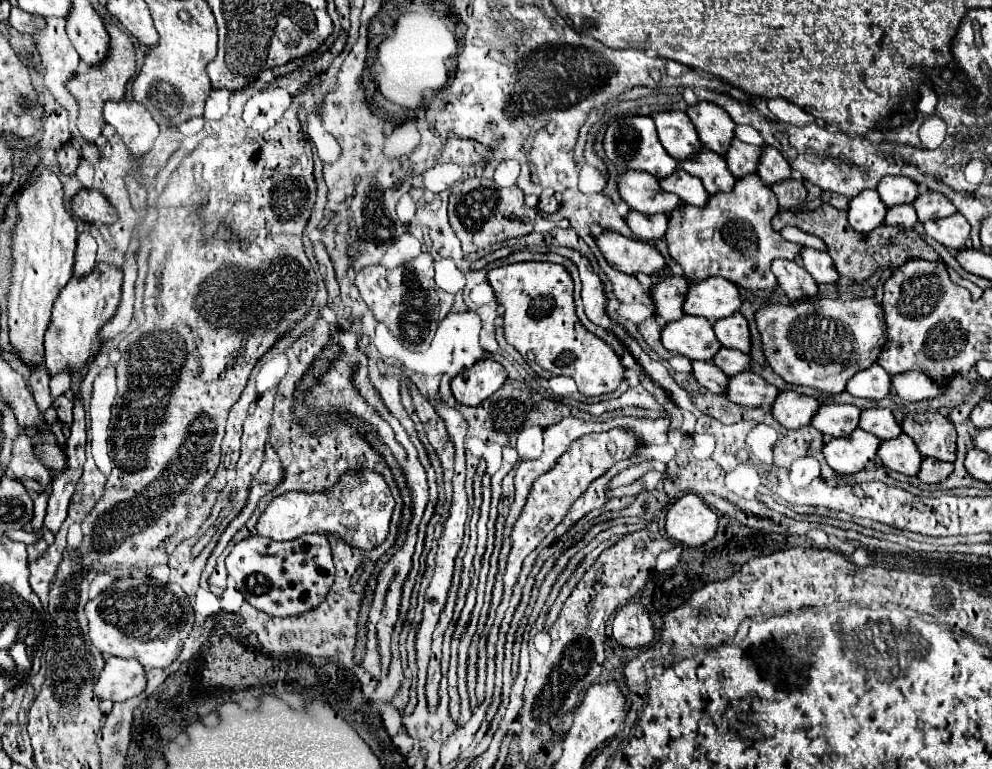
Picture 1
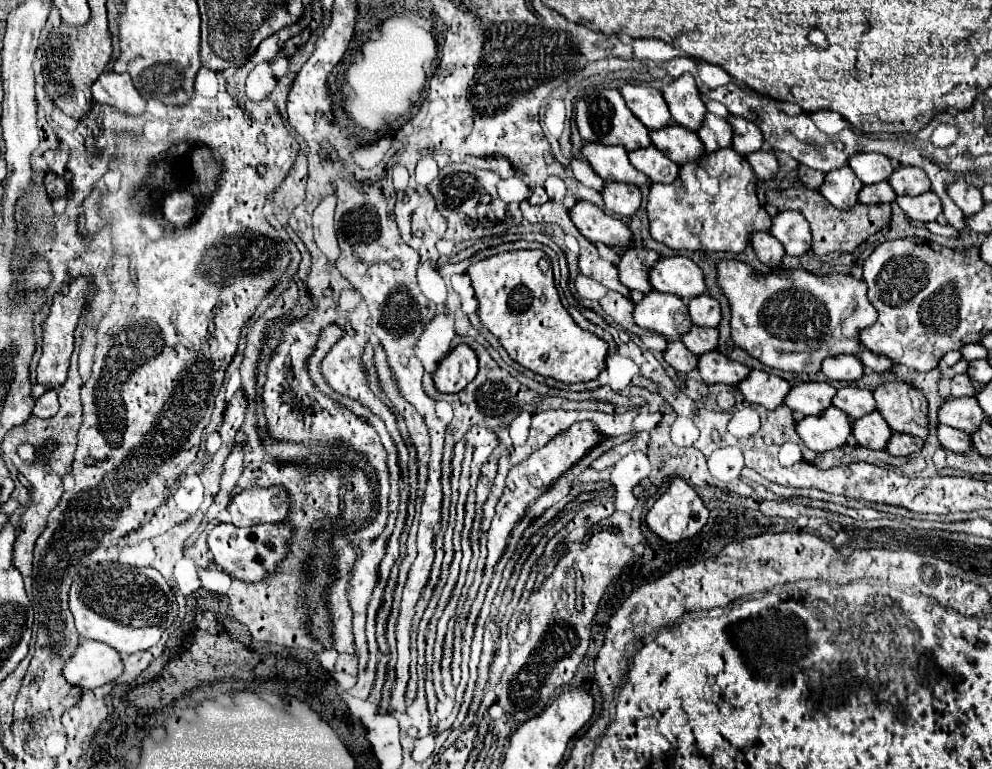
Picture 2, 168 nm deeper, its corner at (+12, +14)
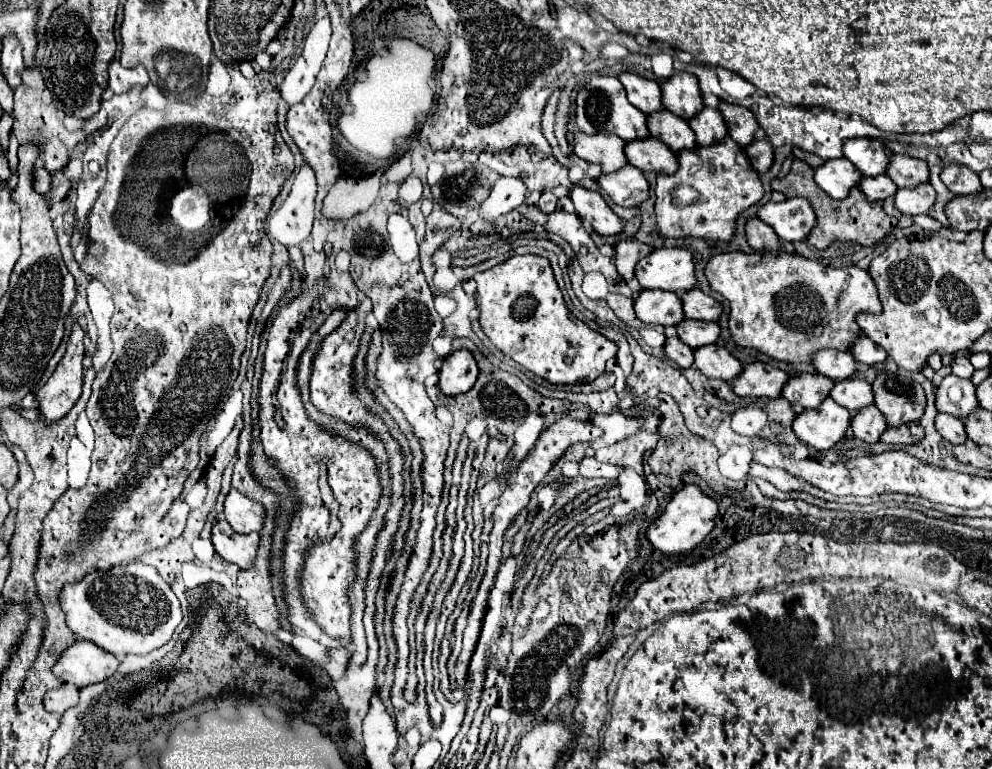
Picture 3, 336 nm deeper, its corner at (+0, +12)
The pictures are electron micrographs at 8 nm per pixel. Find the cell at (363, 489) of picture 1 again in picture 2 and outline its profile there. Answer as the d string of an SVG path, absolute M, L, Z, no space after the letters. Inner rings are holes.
M247 489L233 495L227 511L235 527L277 523L287 515L287 501L289 497L283 489Z

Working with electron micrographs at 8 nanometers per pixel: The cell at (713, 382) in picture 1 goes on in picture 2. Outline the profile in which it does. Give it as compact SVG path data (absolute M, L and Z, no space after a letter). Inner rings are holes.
M671 339L663 353L663 359L679 373L689 373L695 369L697 355L693 355L679 339Z

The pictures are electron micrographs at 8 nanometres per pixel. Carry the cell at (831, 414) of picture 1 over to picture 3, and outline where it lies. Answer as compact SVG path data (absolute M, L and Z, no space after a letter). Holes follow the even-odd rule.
M801 373L793 379L789 379L789 383L783 387L783 397L789 403L801 405L803 409L815 409L815 407L819 407L819 403L823 403L823 399L829 397L833 385L835 385L835 381L831 381L823 375Z

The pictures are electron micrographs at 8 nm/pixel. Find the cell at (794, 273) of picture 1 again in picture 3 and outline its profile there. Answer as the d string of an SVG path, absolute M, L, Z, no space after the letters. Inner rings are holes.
M749 219L747 225L747 243L753 249L759 251L769 251L769 253L777 253L781 251L781 239L779 235L775 235L773 227L769 227L767 223L763 223L761 219Z

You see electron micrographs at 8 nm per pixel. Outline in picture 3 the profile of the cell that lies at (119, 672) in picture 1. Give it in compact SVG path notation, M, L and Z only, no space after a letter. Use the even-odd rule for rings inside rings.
M77 639L57 661L53 673L77 687L87 687L109 679L119 667L119 659L109 651L103 651L91 641Z

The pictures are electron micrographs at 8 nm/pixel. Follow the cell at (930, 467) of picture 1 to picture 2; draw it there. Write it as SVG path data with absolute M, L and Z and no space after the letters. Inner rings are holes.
M891 433L891 439L887 441L885 451L889 455L905 457L905 455L919 451L921 447L923 447L923 441L919 437L911 437L911 435L905 435L905 433Z

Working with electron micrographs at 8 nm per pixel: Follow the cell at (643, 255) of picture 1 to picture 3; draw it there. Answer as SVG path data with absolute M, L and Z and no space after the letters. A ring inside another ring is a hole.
M573 187L571 201L575 205L577 215L583 221L587 221L599 235L607 237L607 235L619 235L623 231L623 221L611 211L611 207L597 191Z

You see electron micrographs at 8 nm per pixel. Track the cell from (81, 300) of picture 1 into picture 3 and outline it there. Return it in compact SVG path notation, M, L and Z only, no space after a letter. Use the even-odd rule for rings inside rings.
M73 323L73 331L67 341L67 351L63 359L59 361L57 369L49 377L49 381L35 393L39 401L39 413L47 423L61 419L69 413L69 409L75 405L75 401L81 395L83 385L83 347L85 331L79 323Z

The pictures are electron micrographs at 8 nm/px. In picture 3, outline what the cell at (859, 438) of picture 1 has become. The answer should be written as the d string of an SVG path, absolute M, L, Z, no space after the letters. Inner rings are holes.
M825 399L817 409L803 411L793 421L795 435L819 451L827 451L843 441L849 427L851 413L833 399Z

